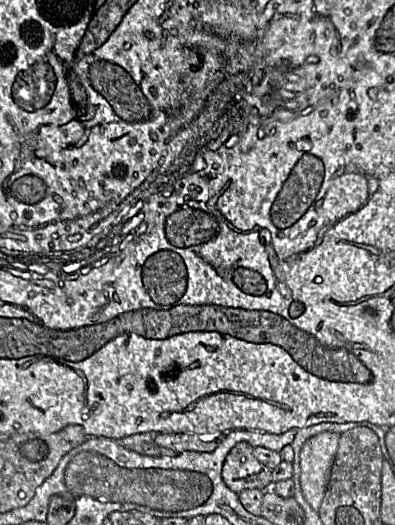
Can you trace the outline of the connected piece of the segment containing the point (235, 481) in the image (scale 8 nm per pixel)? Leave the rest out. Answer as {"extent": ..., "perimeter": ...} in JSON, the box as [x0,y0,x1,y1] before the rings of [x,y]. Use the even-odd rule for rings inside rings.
{"extent":[222,442,272,493],"perimeter":[[[238,442],[227,454],[222,467],[222,479],[235,493],[245,489],[271,489],[272,470],[254,456],[254,447],[248,442]]]}

